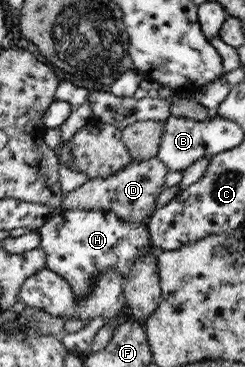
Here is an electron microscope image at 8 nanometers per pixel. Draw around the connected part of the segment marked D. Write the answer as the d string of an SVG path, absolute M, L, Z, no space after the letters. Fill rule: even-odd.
M156 157L144 160L131 159L120 170L104 178L96 177L85 181L70 192L63 193L61 211L82 210L82 211L109 211L116 215L116 219L129 222L146 222L153 214L154 203L158 195L167 190L164 186L167 166L161 163Z

